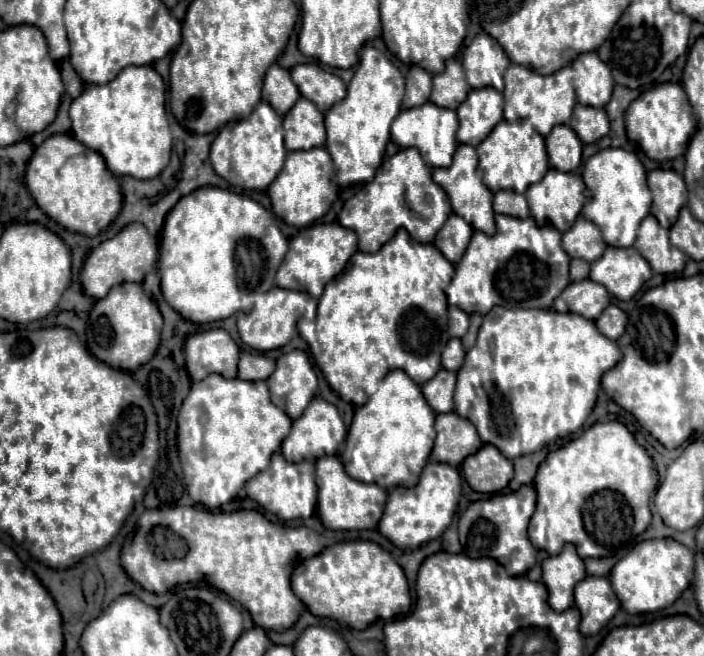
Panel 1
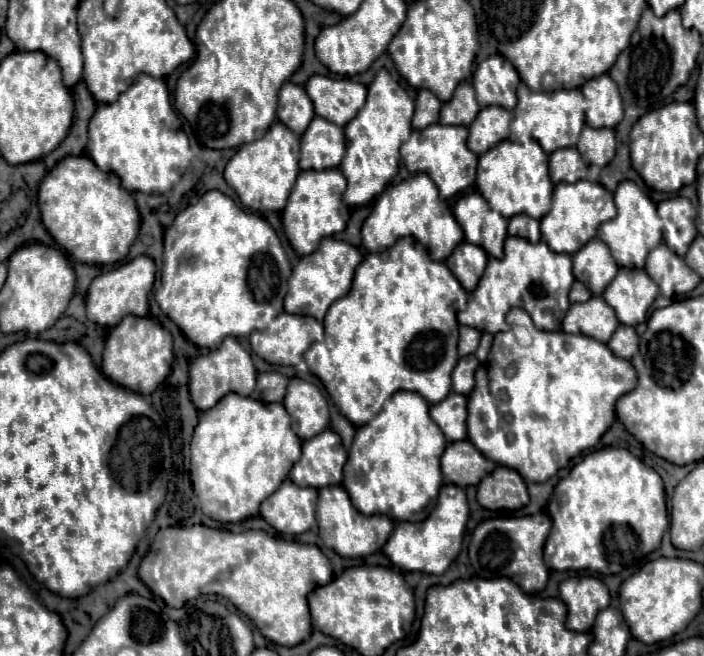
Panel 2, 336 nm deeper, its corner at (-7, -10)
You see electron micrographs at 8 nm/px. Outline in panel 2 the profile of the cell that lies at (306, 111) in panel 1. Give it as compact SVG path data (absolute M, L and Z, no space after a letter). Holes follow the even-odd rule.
M315 116L301 136L301 170L327 170L341 164L345 152L343 128Z

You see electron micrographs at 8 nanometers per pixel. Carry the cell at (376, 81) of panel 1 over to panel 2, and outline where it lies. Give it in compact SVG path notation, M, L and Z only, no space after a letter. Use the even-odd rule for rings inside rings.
M381 70L369 84L365 106L359 110L355 120L345 126L347 152L341 162L341 172L347 178L347 190L343 194L347 206L367 206L389 186L399 170L399 146L411 134L413 110L415 106L407 92L389 76L387 70Z

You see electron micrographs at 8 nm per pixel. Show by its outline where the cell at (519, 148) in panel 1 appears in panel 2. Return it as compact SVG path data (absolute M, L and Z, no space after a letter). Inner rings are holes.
M505 140L503 144L497 144L495 148L479 156L475 186L479 194L487 200L487 204L491 204L491 208L505 218L511 218L515 214L527 214L539 220L551 208L553 182L547 170L547 154L539 148L535 140L529 140L529 144L525 146Z

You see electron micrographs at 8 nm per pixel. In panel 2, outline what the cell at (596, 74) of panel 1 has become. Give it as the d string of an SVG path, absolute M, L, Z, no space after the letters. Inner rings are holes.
M607 74L597 76L595 80L589 80L581 88L581 92L583 92L583 98L587 102L587 106L585 106L587 126L591 126L591 128L615 128L621 122L621 118L623 118L623 100L619 96L617 84Z

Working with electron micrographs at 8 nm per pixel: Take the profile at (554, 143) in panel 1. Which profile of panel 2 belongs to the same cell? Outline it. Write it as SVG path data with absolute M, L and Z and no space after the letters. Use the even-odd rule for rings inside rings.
M561 148L559 152L553 152L549 156L549 172L553 184L577 182L585 176L587 166L581 160L579 152L575 152L575 148Z

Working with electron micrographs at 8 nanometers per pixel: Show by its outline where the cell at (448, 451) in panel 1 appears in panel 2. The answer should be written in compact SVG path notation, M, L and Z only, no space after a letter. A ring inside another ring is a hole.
M469 440L449 444L441 456L441 472L445 482L467 488L477 486L495 470L495 462L487 460Z

